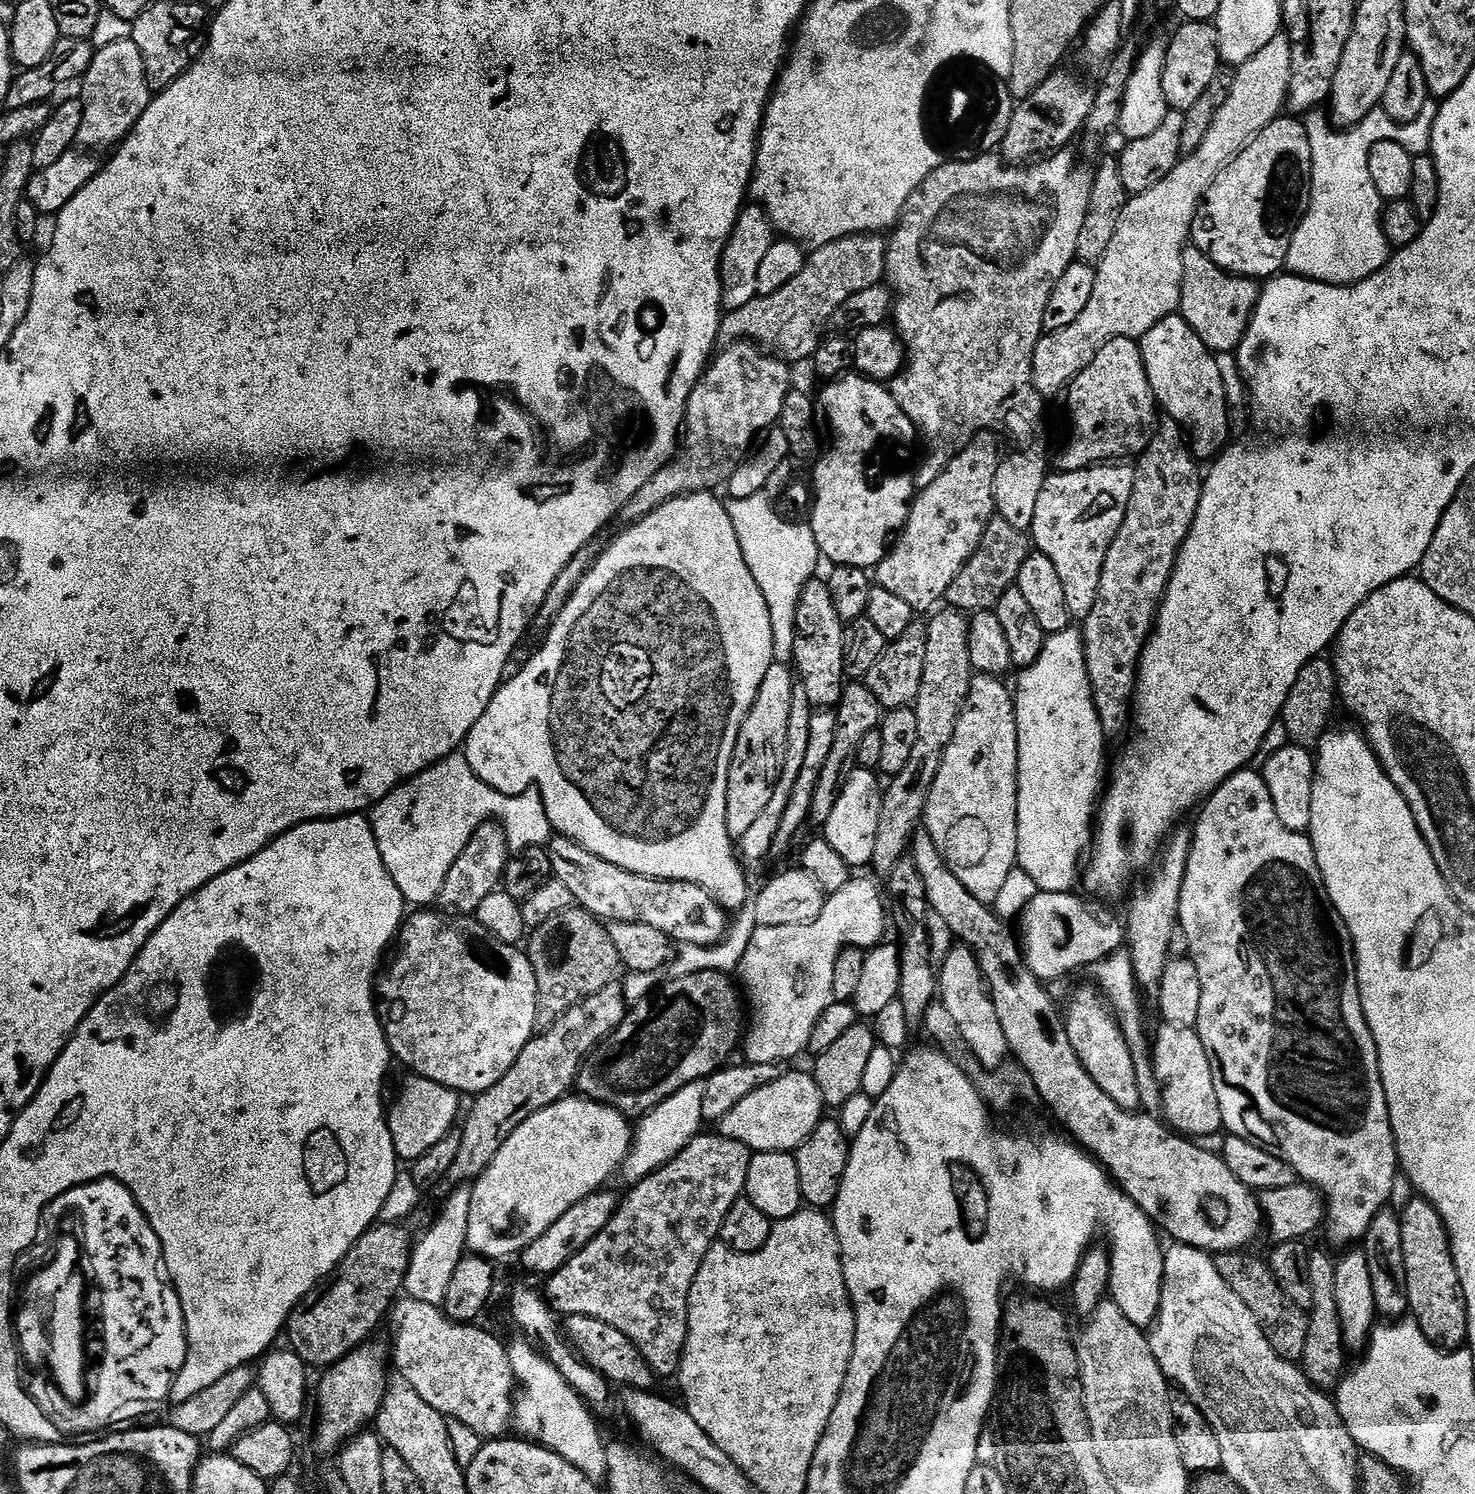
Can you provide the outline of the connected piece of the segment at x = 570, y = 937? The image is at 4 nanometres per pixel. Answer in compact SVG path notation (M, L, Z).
M579 906L569 908L535 929L527 941L526 955L538 982L538 1016L544 1022L557 1020L587 996L598 994L617 979L616 971L622 968L607 927L600 917L590 915Z

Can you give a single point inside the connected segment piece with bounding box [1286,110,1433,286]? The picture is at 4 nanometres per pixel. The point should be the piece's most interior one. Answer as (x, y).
(1341, 240)

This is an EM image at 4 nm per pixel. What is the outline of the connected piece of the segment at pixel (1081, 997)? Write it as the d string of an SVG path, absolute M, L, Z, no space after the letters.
M1095 987L1080 988L1068 1002L1068 1009L1063 1009L1066 1034L1070 1038L1070 1046L1074 1046L1074 1054L1078 1054L1078 1062L1094 1078L1094 1083L1102 1094L1122 1106L1122 1110L1135 1112L1139 1109L1137 1075L1134 1072L1134 1060L1131 1058L1130 1046L1124 1037L1120 1021L1114 1015L1108 1000Z

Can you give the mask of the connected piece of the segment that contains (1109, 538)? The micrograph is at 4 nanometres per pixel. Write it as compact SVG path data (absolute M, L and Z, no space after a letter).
M1105 462L1077 472L1057 471L1044 481L1042 494L1038 494L1038 503L1034 506L1034 522L1030 529L1030 540L1035 551L1046 554L1046 558L1050 558L1050 562L1054 562L1055 568L1058 569L1066 594L1066 606L1073 618L1089 616L1094 610L1094 602L1100 597L1102 566L1126 518L1130 494L1134 490L1135 473L1135 467L1124 462Z

